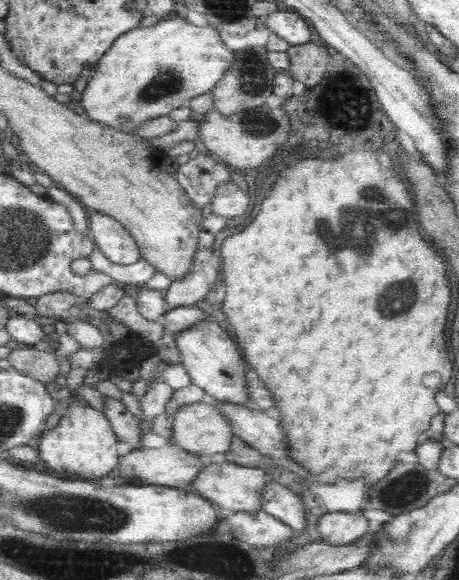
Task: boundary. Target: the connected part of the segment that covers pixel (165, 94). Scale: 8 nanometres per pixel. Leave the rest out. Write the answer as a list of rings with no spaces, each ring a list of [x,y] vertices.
[[[179,16],[159,20],[159,24],[149,28],[131,30],[113,44],[113,50],[105,54],[105,58],[99,62],[99,68],[91,74],[87,88],[81,94],[81,106],[85,110],[85,118],[93,118],[115,130],[137,134],[143,124],[169,116],[175,108],[187,106],[193,98],[201,98],[203,94],[213,92],[217,84],[225,78],[225,74],[235,66],[237,62],[235,58],[237,52],[233,52],[223,42],[223,32],[219,28],[193,26]]]

